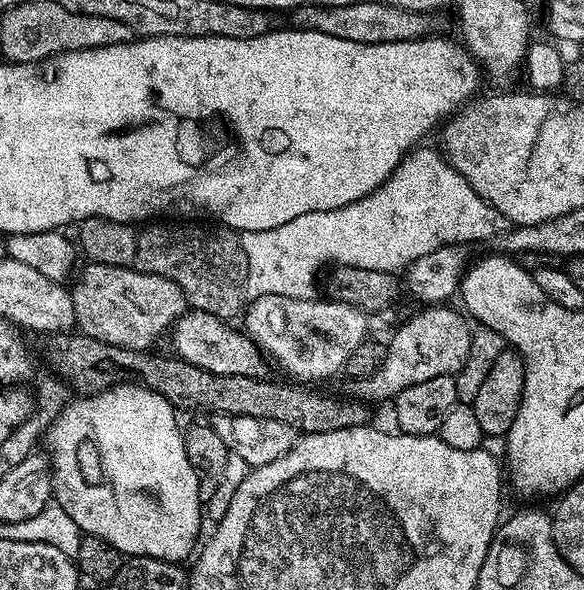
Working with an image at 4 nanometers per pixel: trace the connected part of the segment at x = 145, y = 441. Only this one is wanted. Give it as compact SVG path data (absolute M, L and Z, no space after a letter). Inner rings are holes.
M119 383L115 387L109 387L105 391L99 391L92 395L74 398L66 404L61 411L60 417L46 431L43 440L44 446L49 446L47 450L48 458L51 460L51 470L53 473L53 493L55 502L65 510L67 517L79 525L79 529L85 535L94 535L121 551L122 556L155 557L156 559L166 559L172 563L181 563L189 554L194 554L198 546L197 534L201 531L201 515L203 519L203 500L199 493L201 478L197 476L197 471L191 465L187 457L185 448L185 436L182 428L177 428L177 415L172 403L168 403L163 396L155 393L151 389L142 387L136 383Z

